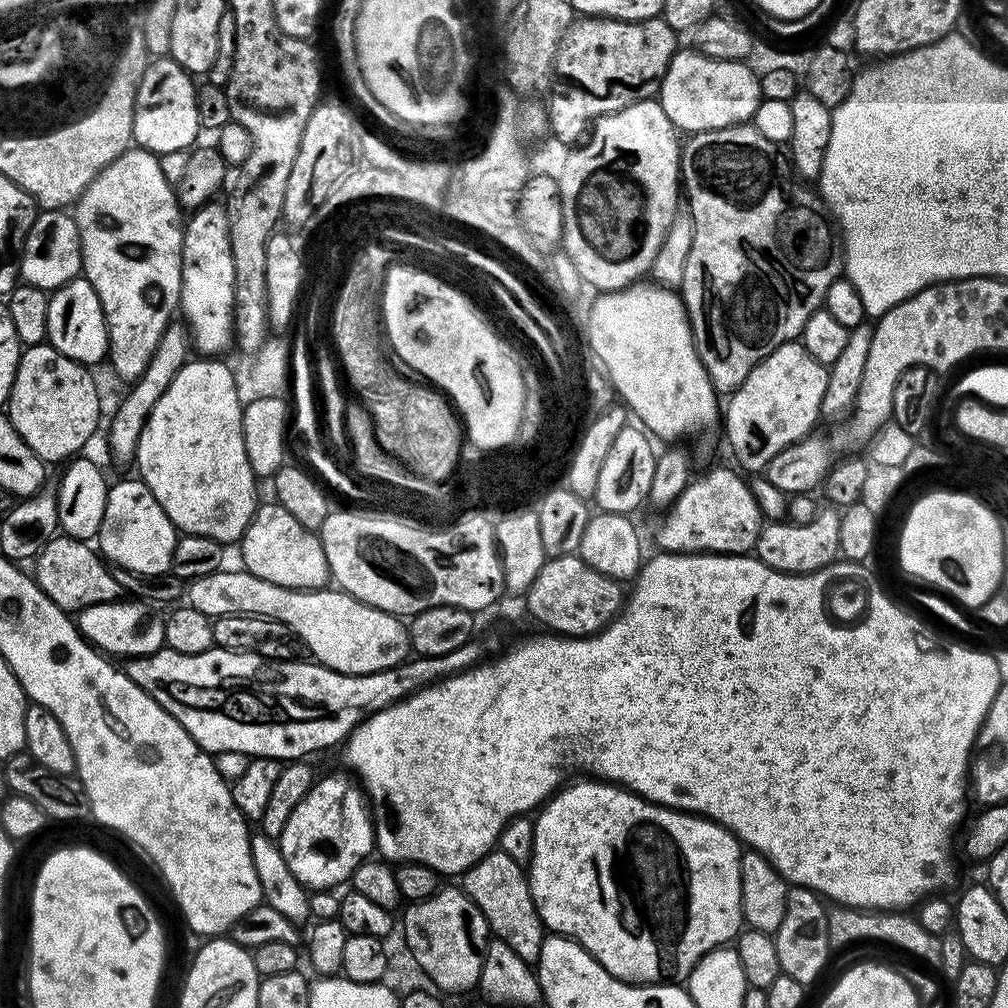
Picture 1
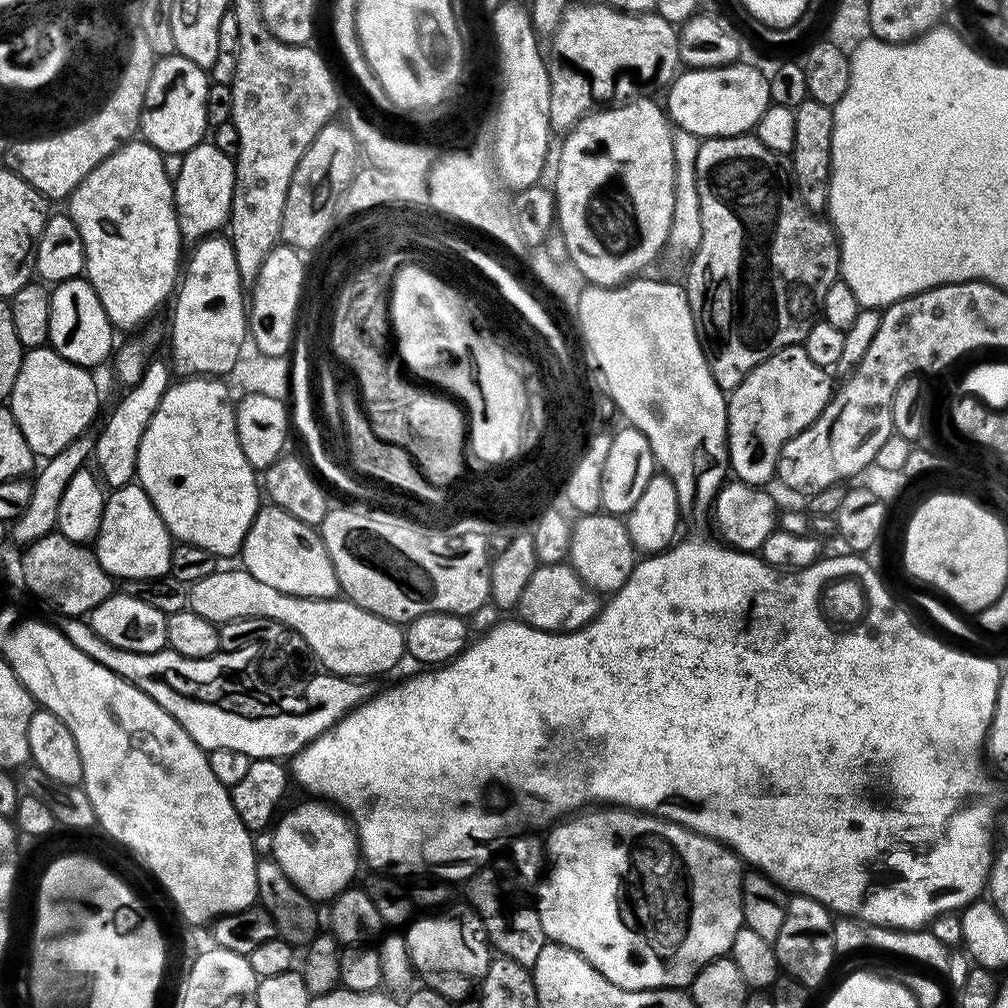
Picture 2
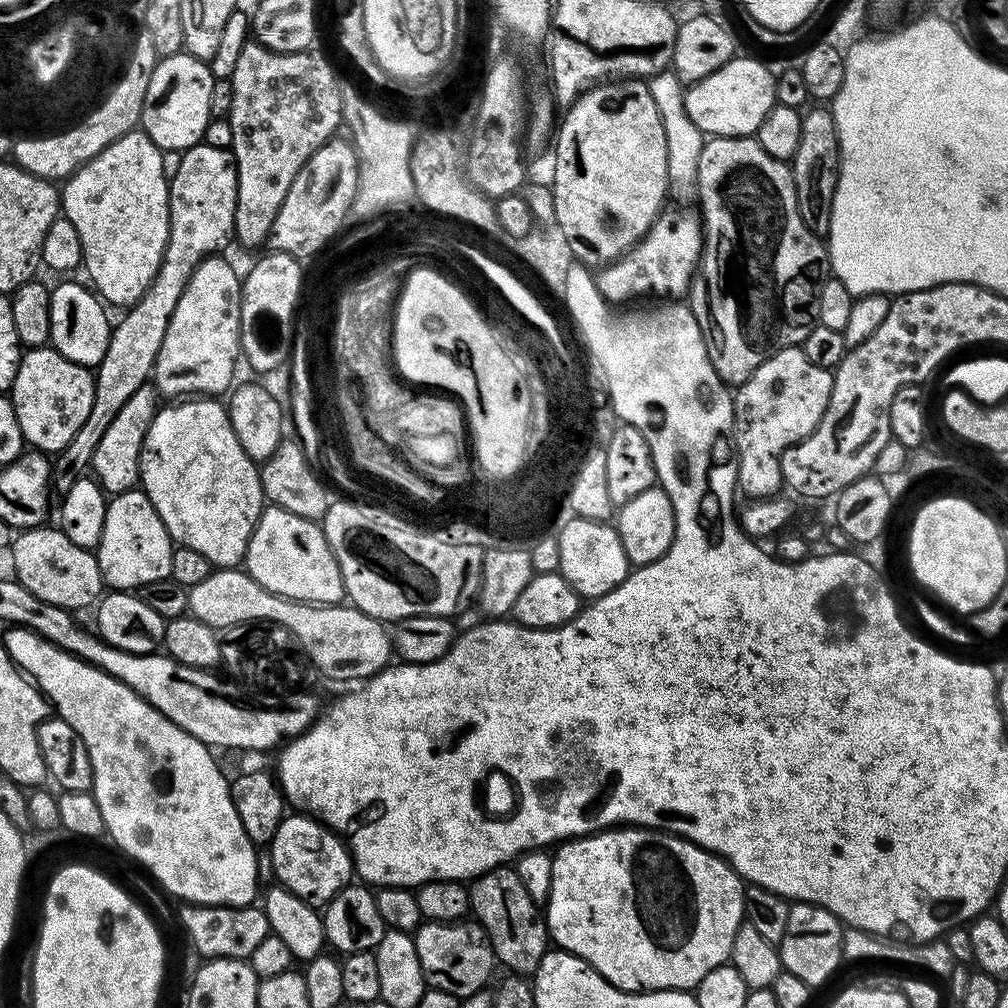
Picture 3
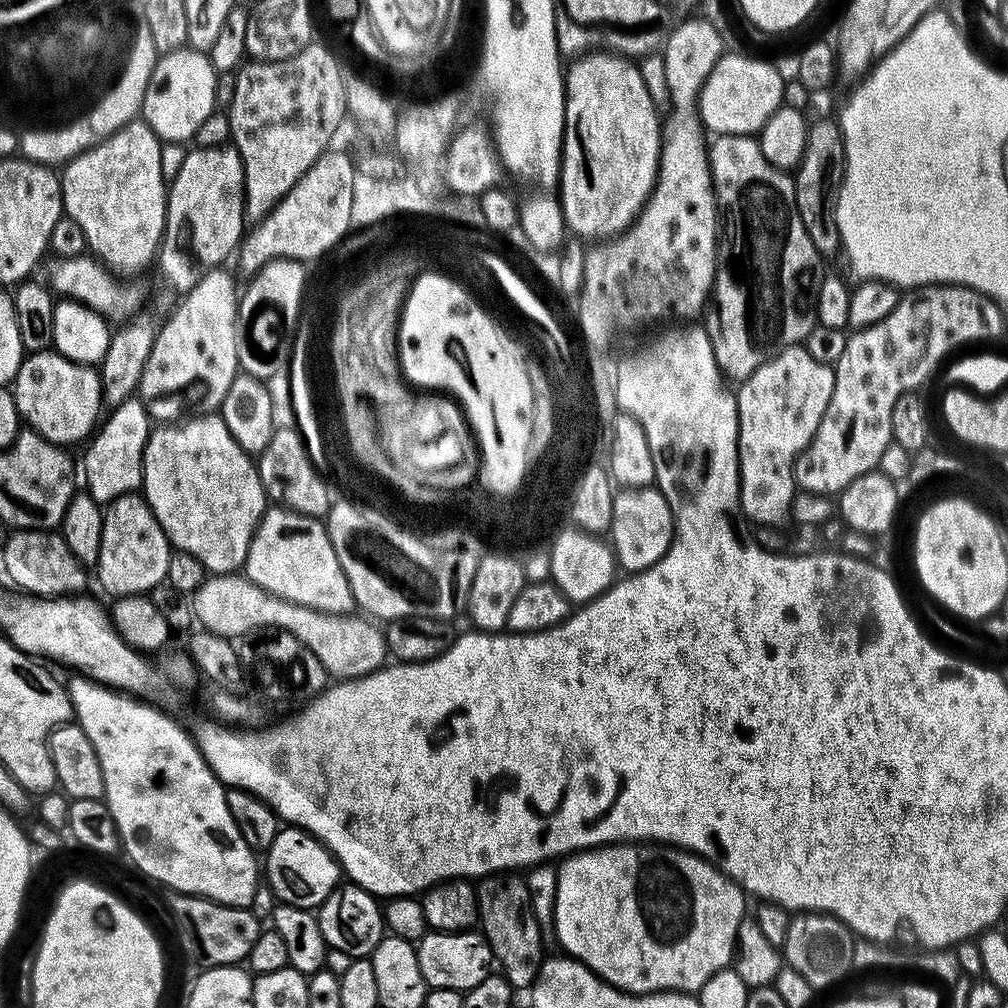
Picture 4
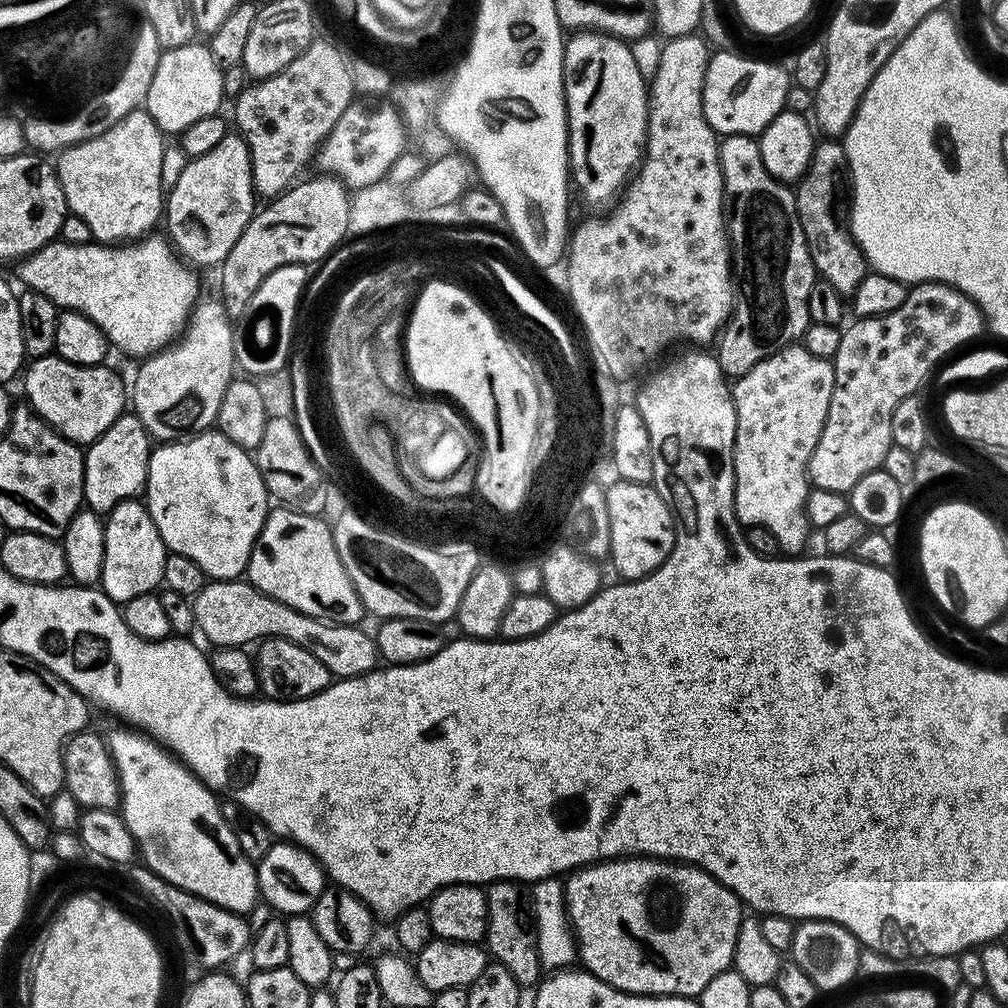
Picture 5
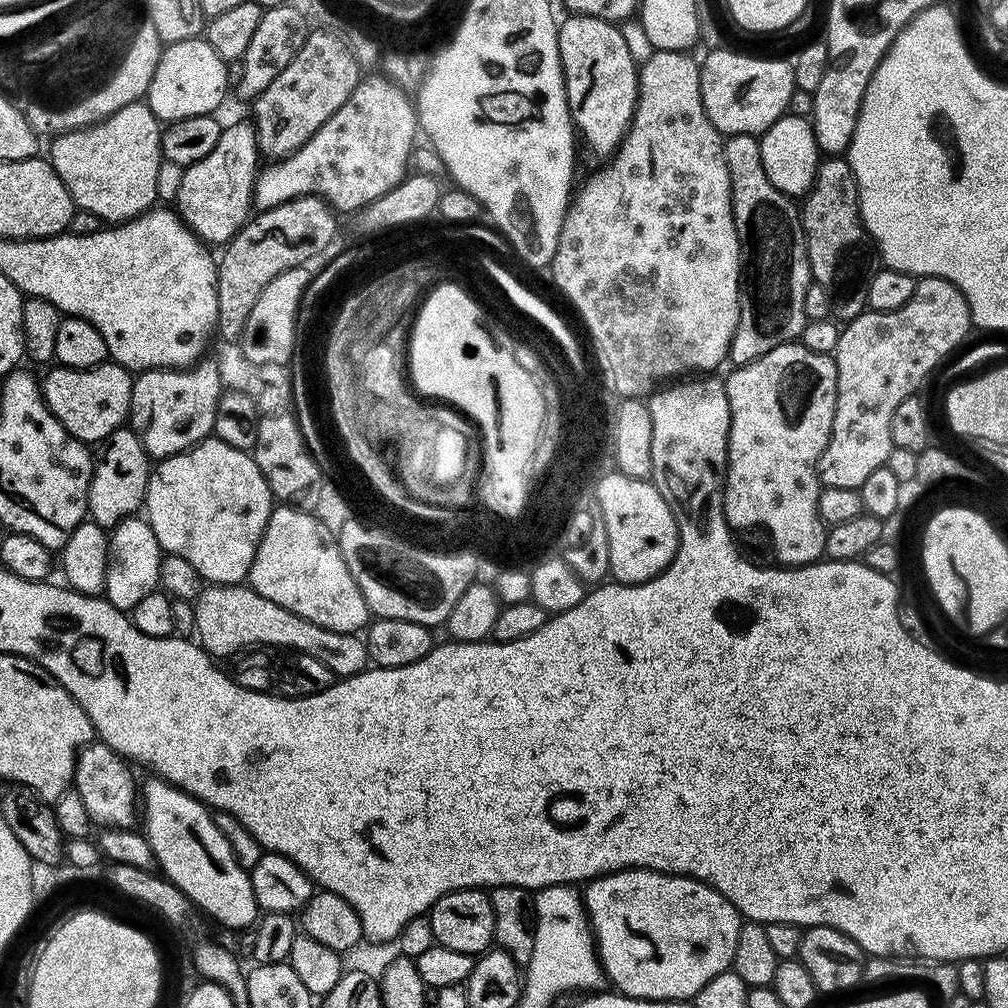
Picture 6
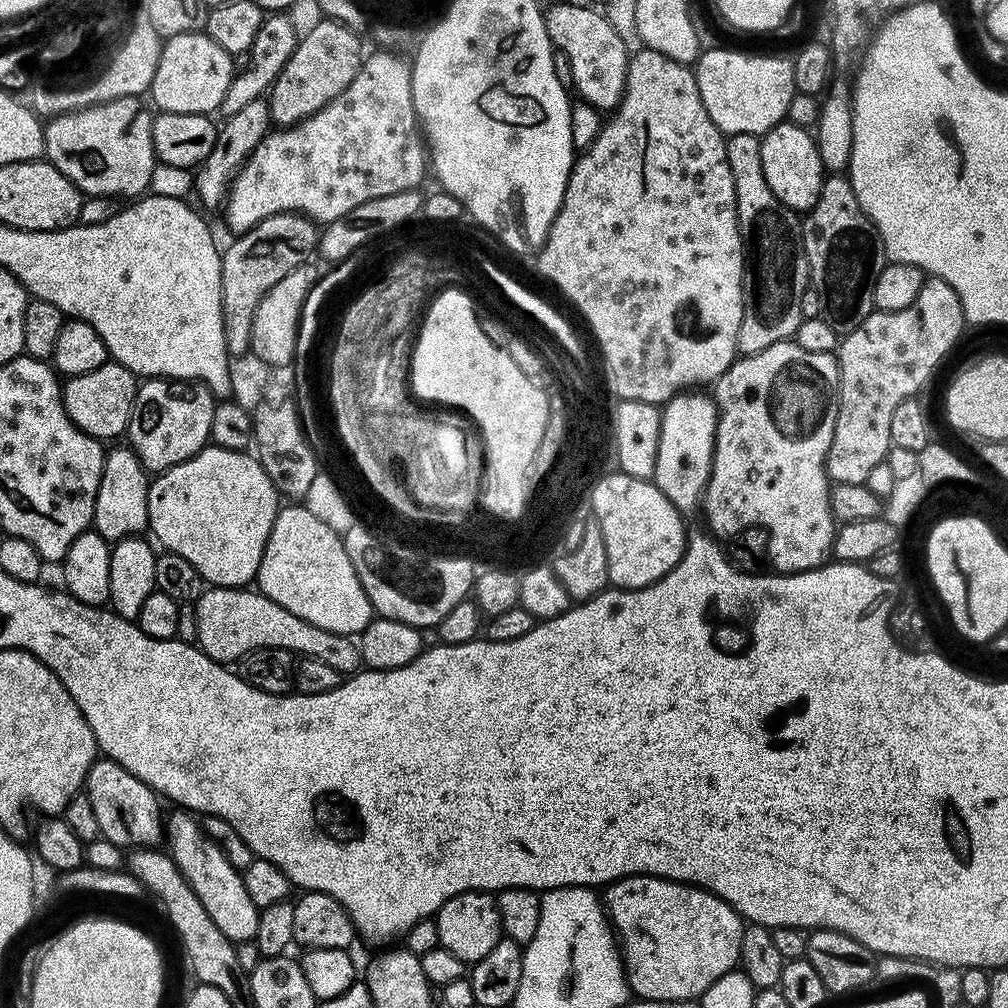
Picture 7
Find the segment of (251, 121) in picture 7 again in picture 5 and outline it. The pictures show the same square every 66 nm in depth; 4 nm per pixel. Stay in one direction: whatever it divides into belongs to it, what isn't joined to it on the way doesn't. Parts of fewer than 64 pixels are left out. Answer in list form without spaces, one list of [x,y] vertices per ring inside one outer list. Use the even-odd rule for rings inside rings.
[[[229,134],[207,154],[191,157],[178,182],[167,189],[166,236],[181,260],[197,269],[215,269],[226,254],[230,254],[234,242],[242,238],[242,230],[246,230],[257,211],[258,197],[252,181],[250,150],[239,134]]]

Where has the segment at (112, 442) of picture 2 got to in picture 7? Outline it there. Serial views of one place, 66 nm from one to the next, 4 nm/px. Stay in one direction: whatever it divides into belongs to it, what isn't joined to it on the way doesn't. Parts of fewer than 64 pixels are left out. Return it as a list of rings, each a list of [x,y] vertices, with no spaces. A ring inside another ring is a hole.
[[[109,447],[105,451],[102,482],[98,482],[98,494],[92,515],[92,528],[103,540],[109,542],[129,540],[132,536],[140,536],[149,531],[148,485],[150,476],[131,447],[123,447]]]

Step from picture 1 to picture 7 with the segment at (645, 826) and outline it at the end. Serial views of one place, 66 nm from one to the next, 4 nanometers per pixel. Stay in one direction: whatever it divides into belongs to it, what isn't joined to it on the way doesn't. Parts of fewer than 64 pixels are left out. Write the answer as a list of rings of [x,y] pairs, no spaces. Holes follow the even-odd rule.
[[[627,876],[624,880],[617,880],[615,884],[607,885],[603,893],[602,903],[608,913],[608,919],[615,931],[618,933],[618,944],[622,949],[622,959],[624,962],[624,974],[628,977],[628,987],[633,993],[637,992],[640,1000],[692,1000],[703,996],[704,992],[722,974],[733,971],[740,962],[740,943],[744,937],[746,927],[745,921],[737,914],[729,904],[722,898],[718,898],[712,892],[705,892],[703,888],[680,884],[677,880],[663,880],[660,876]]]

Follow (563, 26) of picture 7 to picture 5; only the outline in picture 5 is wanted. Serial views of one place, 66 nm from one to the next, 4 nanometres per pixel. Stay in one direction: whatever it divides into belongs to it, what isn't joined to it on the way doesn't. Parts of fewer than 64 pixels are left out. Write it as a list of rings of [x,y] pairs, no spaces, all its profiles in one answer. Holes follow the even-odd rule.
[[[576,30],[571,33],[564,41],[564,109],[568,112],[568,170],[570,173],[570,184],[573,189],[580,191],[580,196],[588,204],[593,204],[593,209],[600,210],[605,206],[611,205],[623,193],[627,183],[632,179],[634,173],[639,169],[640,161],[644,159],[644,145],[648,143],[648,93],[649,85],[646,83],[646,78],[642,74],[638,74],[638,65],[634,63],[634,54],[631,47],[618,36],[608,36],[605,32],[594,32],[591,30]]]

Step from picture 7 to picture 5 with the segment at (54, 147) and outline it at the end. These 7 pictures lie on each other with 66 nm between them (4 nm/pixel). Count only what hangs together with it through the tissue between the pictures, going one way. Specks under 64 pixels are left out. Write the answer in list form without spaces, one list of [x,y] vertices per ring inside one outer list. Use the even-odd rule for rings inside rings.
[[[147,110],[126,114],[122,122],[110,126],[102,134],[81,144],[64,149],[55,157],[56,173],[71,215],[82,219],[90,228],[93,241],[101,244],[122,244],[139,240],[151,233],[156,223],[161,223],[166,208],[166,190],[162,186],[162,154],[166,147],[165,133],[154,122]]]

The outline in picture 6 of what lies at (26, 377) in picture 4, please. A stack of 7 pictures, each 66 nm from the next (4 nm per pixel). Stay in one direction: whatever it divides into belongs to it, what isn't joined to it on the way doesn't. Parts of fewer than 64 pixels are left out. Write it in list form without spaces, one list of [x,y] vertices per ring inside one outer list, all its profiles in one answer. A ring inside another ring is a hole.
[[[105,362],[93,368],[52,366],[42,376],[42,391],[46,406],[66,426],[74,438],[89,446],[99,445],[114,430],[125,427],[132,415],[133,373],[115,362]]]

